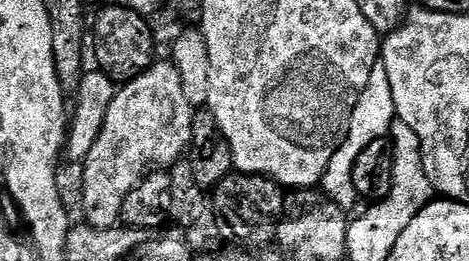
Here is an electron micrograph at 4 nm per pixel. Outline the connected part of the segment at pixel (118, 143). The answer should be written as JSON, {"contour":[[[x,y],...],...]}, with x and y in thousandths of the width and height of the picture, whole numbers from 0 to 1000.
{"contour":[[[365,234],[328,238],[318,264],[273,307],[252,349],[228,418],[215,506],[186,590],[175,640],[175,789],[190,866],[215,881],[241,877],[260,828],[264,766],[284,720],[326,644],[362,644],[407,563],[407,467],[414,421],[392,372],[390,322],[384,318],[382,268]]]}

